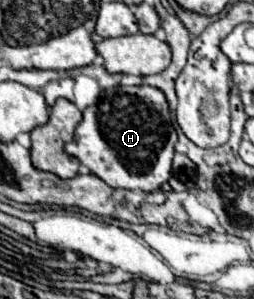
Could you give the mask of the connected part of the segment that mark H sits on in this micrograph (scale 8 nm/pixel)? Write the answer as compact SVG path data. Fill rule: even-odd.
M139 85L103 91L99 101L83 111L75 139L65 145L65 151L111 187L157 191L171 177L175 143L177 133L165 95L157 87Z

